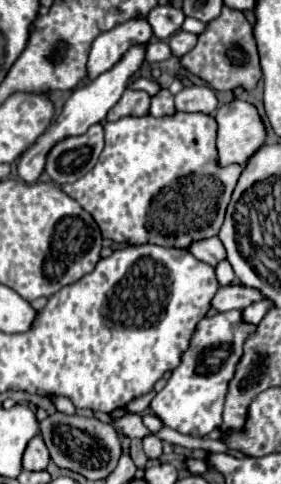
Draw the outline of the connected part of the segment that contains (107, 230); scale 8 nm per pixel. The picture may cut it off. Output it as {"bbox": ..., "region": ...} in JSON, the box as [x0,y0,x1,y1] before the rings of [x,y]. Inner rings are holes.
{"bbox":[61,115,243,249],"region":[[[187,115],[175,117],[123,117],[115,123],[105,123],[105,149],[99,163],[81,179],[69,185],[61,185],[85,211],[97,221],[101,235],[117,243],[155,243],[161,247],[187,249],[193,241],[213,237],[223,225],[223,215],[229,205],[233,187],[243,171],[241,165],[219,167],[215,151],[217,123],[211,115]],[[205,181],[217,181],[221,187],[205,187]]]}

